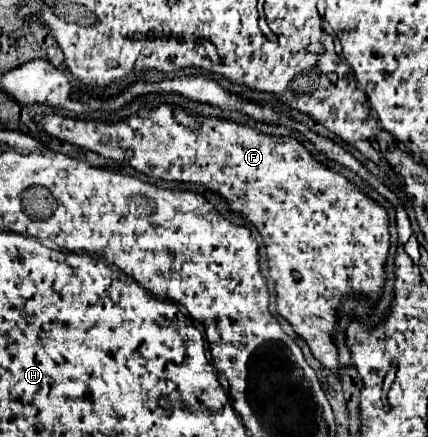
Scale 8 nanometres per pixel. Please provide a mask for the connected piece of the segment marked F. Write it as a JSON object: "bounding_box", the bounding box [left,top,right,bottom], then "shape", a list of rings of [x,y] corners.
{"bounding_box":[42,106,390,372],"shape":[[[160,106],[152,112],[138,112],[118,124],[96,124],[90,120],[72,120],[50,114],[42,120],[42,126],[58,140],[92,150],[110,160],[128,162],[134,170],[146,176],[196,182],[204,184],[212,192],[218,192],[234,212],[244,214],[262,234],[270,260],[270,276],[278,292],[278,314],[284,316],[292,324],[294,332],[306,340],[322,366],[334,372],[338,370],[336,346],[332,342],[336,308],[342,298],[352,292],[362,292],[376,302],[384,286],[384,264],[390,248],[390,234],[388,214],[382,206],[364,196],[342,174],[322,166],[296,138],[270,138],[246,126],[218,118],[198,118],[194,124],[182,124],[174,118],[170,106]]]}

